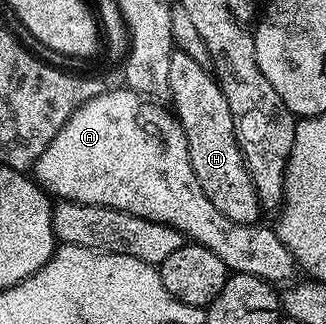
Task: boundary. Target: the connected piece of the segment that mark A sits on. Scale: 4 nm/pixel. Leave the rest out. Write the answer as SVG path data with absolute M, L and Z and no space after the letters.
M126 86L115 88L112 92L100 91L99 95L86 100L63 123L61 130L57 130L49 146L45 146L45 150L37 158L33 176L39 187L59 200L109 206L113 210L137 214L137 218L149 218L153 222L173 226L188 241L213 250L213 254L217 254L217 258L221 258L221 262L225 262L231 272L253 274L275 286L294 281L295 272L297 273L295 259L285 242L281 242L274 227L266 228L266 223L263 222L233 222L225 218L225 214L221 214L221 210L217 210L217 206L213 206L209 198L205 198L205 190L201 190L201 182L197 182L197 174L193 174L193 162L189 162L185 130L179 125L174 111L167 109L166 112L159 104L162 103L140 96Z

